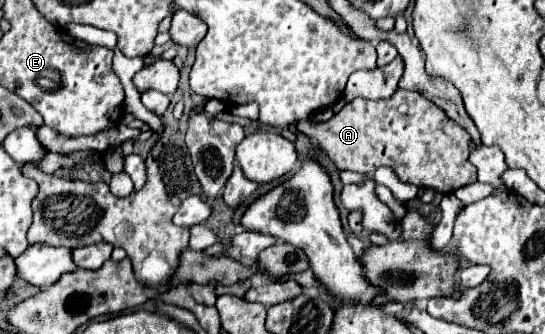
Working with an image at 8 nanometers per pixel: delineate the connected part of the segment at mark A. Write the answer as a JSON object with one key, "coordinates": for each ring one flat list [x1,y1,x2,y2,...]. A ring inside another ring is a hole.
{"coordinates":[[397,88,391,98,383,98,383,100,355,98,351,104,343,106,343,110,335,114,329,122,313,124,311,120,301,120,297,128,309,138,317,140,321,150,327,152,327,156,335,162,339,170,373,174,379,166,389,166,393,168,393,172,399,176,401,182,433,188,441,194,451,194,457,188,463,188,477,180,477,170,469,162,469,154,473,150,469,134,459,124,449,120,445,112,441,112,441,108,437,108,433,102,425,100,417,92]]}

